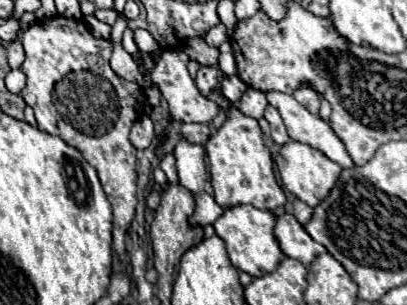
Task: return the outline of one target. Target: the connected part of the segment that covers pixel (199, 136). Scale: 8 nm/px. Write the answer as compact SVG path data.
M184 123L180 131L188 143L206 143L206 139L210 137L210 127L202 123Z

